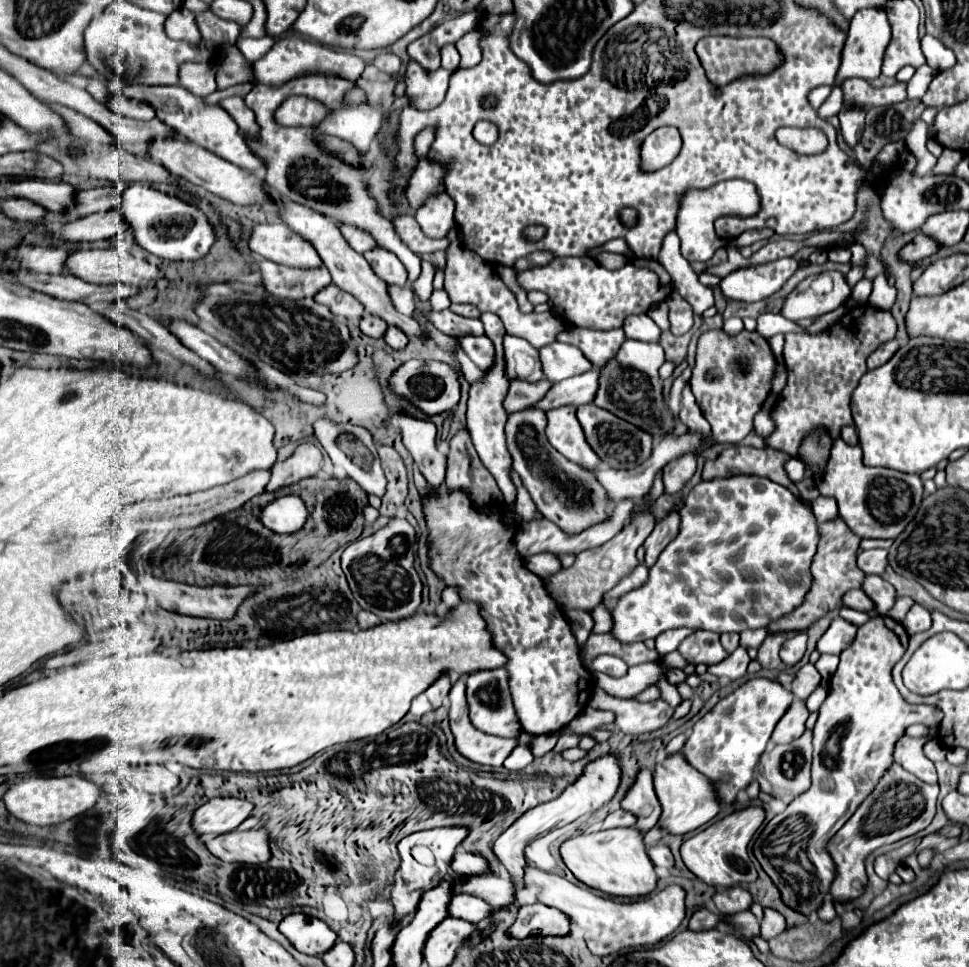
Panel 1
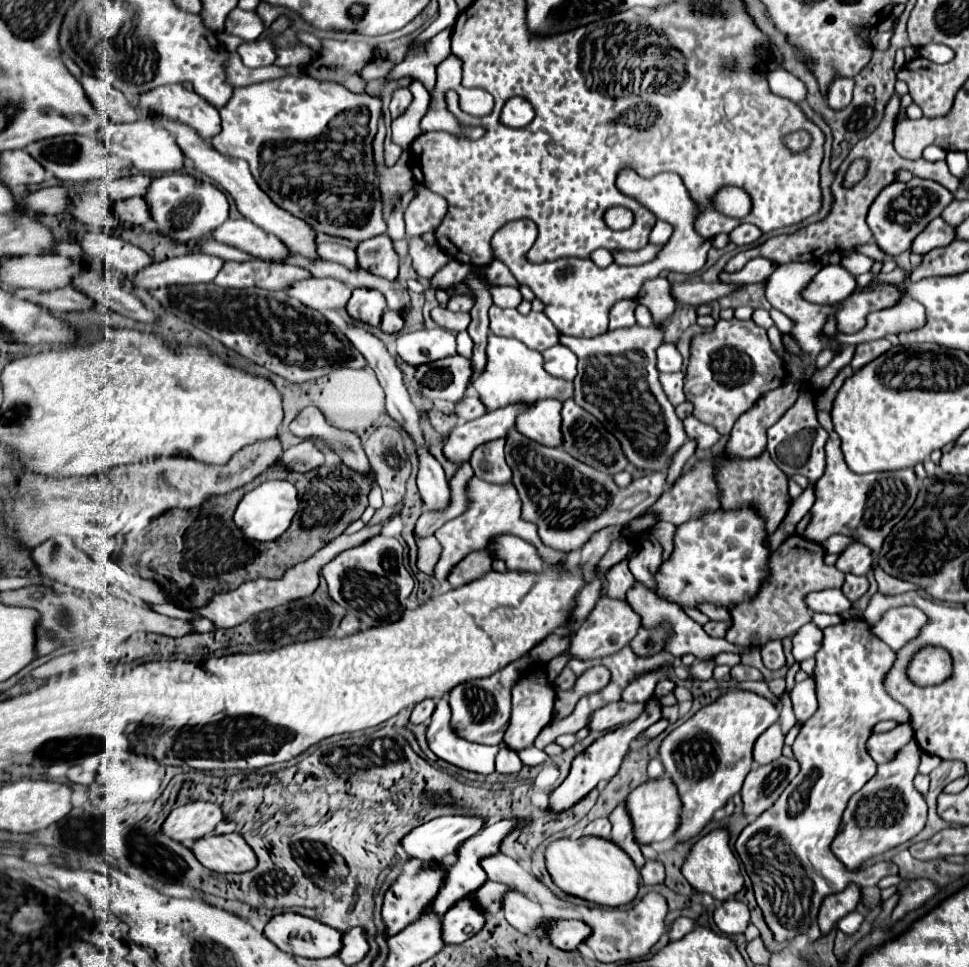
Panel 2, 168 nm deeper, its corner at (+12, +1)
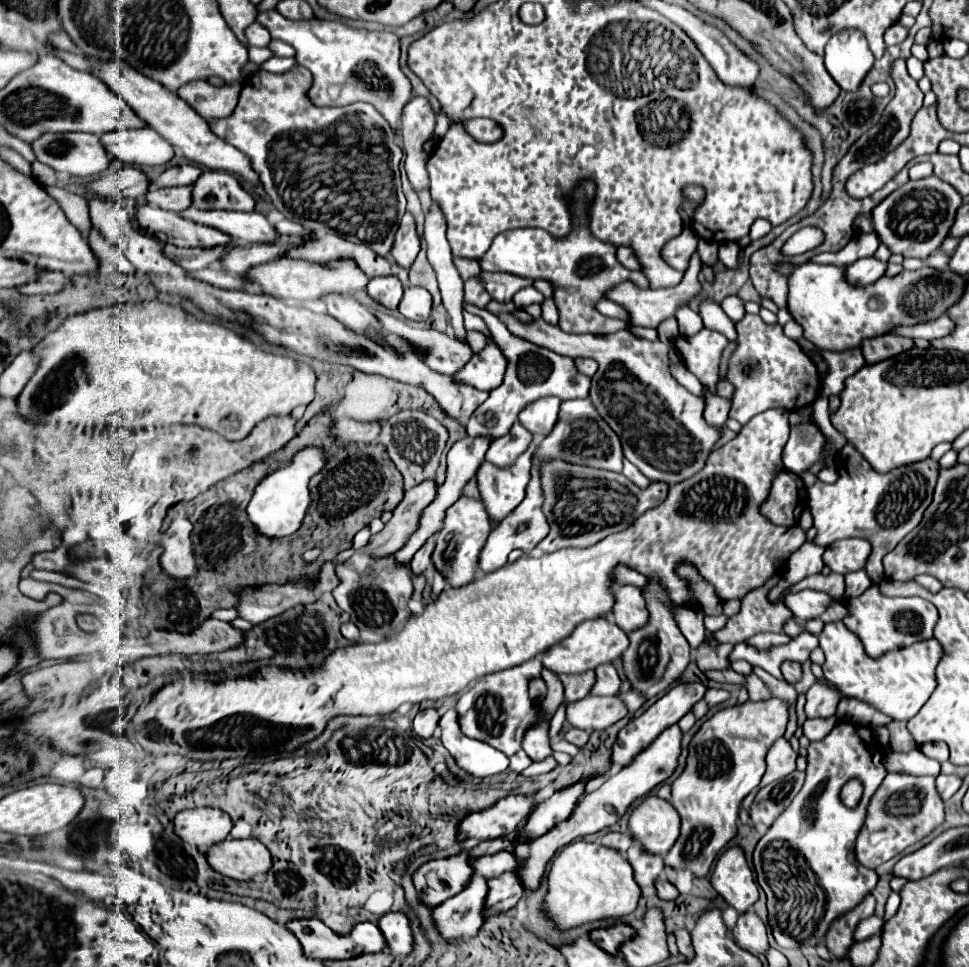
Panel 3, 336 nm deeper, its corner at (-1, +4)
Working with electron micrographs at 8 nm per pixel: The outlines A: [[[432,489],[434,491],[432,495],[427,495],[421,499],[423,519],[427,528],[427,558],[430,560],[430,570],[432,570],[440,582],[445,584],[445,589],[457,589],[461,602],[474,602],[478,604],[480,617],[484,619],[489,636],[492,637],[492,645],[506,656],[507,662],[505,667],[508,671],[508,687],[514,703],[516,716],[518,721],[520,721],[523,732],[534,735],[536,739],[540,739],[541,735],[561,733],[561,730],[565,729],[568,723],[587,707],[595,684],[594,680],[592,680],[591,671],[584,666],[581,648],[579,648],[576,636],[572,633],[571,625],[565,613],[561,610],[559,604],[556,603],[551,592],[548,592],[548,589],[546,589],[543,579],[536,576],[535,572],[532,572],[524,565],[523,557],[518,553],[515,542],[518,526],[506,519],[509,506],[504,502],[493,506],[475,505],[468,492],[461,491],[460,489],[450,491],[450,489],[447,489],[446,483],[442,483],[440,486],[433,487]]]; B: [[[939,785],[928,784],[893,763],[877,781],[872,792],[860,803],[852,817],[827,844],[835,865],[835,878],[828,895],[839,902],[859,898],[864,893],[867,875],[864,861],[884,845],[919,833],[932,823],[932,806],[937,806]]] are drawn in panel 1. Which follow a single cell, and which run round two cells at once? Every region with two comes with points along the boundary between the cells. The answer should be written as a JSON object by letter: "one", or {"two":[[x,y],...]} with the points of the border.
{"A":"one","B":"one"}

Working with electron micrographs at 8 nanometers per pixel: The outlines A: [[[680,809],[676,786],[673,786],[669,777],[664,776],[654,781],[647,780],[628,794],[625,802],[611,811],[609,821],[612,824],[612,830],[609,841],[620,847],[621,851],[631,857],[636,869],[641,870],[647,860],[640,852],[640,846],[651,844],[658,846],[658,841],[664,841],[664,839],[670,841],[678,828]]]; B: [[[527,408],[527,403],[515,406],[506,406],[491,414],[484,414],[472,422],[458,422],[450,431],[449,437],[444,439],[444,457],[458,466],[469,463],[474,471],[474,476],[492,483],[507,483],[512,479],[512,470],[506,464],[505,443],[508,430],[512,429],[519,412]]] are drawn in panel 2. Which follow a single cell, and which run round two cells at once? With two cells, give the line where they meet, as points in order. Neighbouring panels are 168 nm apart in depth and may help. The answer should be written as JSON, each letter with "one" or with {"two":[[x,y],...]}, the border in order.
{"A":{"two":[[625,802],[624,809],[631,822],[632,836],[640,845]]},"B":{"two":[[504,436],[484,442],[470,455],[469,462]]}}

